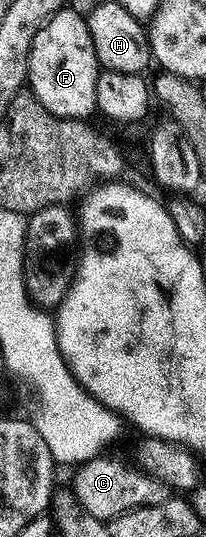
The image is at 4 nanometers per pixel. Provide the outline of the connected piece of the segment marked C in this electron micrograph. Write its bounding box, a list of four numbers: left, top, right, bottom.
[73,456,171,520]

